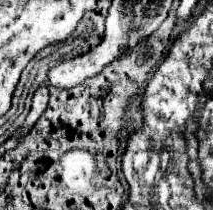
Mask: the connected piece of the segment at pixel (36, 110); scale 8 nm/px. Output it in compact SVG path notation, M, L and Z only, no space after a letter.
M41 85L35 95L33 95L33 103L31 103L31 111L25 119L25 125L23 127L33 127L37 123L37 119L43 115L43 111L47 109L47 101L49 101L49 89L47 85Z

